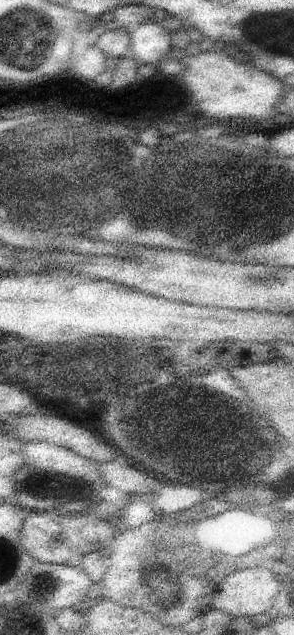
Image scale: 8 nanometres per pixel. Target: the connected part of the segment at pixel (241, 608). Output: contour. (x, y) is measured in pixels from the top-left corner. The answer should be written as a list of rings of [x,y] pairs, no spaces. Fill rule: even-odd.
[[[260,567],[246,569],[242,573],[232,573],[224,577],[212,595],[212,609],[224,611],[236,619],[260,619],[272,611],[272,599],[278,593],[278,577],[272,571],[264,571]]]

